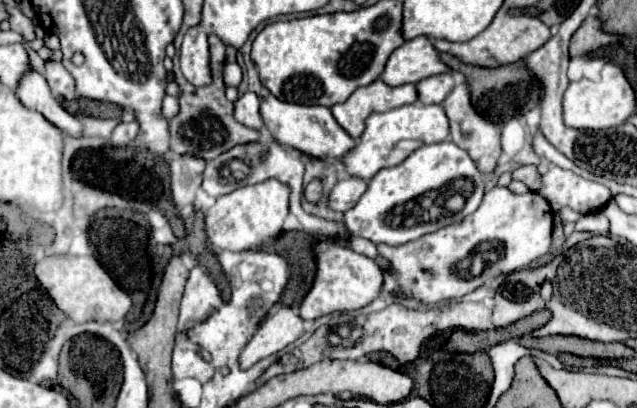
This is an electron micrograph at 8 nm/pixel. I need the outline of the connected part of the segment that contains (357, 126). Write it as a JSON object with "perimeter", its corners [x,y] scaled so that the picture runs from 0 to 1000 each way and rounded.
{"perimeter":[[[593,191],[584,206],[562,216],[543,250],[524,255],[521,279],[531,294],[531,304],[556,343],[562,343],[575,314],[575,289],[581,279],[619,270],[625,260],[650,255],[650,250],[656,250],[653,206],[612,211],[600,191]]]}

